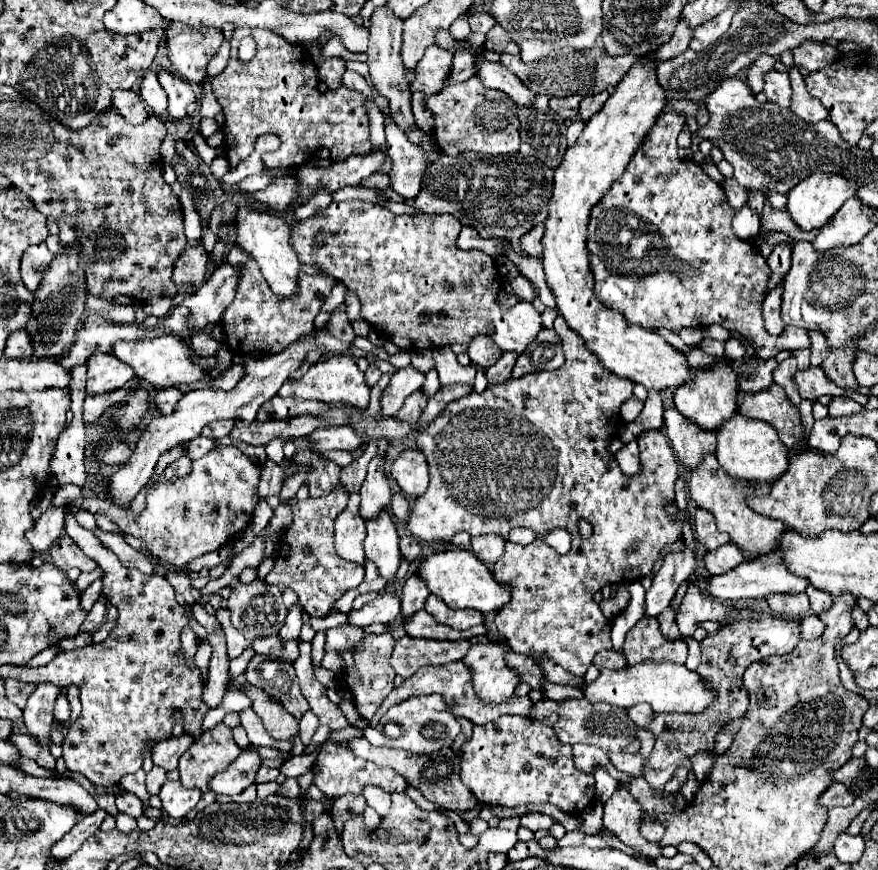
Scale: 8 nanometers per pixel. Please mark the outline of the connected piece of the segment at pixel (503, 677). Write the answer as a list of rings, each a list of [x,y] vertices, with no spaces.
[[[504,641],[476,643],[462,659],[472,669],[474,689],[484,703],[504,703],[520,685],[520,673],[506,665]]]

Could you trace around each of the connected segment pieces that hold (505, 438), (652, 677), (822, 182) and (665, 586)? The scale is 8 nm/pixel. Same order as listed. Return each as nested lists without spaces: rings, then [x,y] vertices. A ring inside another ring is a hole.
[[[562,315],[556,317],[554,321],[554,329],[560,335],[563,352],[565,354],[565,364],[556,369],[556,371],[540,371],[540,373],[530,373],[524,375],[520,379],[508,379],[502,385],[488,385],[482,393],[472,391],[466,397],[460,397],[456,401],[452,401],[436,421],[432,421],[426,429],[422,429],[418,433],[416,445],[418,449],[426,455],[428,459],[428,467],[430,467],[430,487],[428,491],[416,499],[416,503],[412,505],[412,511],[408,515],[406,521],[406,529],[422,539],[422,541],[448,541],[452,539],[456,533],[465,531],[470,533],[472,537],[482,535],[482,533],[494,533],[504,537],[506,541],[506,551],[504,555],[494,563],[494,577],[500,583],[508,583],[514,591],[512,591],[512,599],[508,601],[508,605],[504,609],[498,611],[496,615],[496,627],[502,633],[502,637],[506,639],[506,643],[510,645],[510,649],[514,653],[522,653],[522,655],[532,655],[532,657],[546,657],[550,661],[554,661],[556,665],[564,667],[566,671],[574,673],[574,675],[584,675],[590,661],[594,659],[594,655],[602,649],[612,649],[612,641],[610,641],[610,621],[602,615],[600,605],[594,601],[594,595],[590,593],[598,593],[604,585],[610,583],[622,583],[622,581],[634,581],[634,579],[642,579],[648,577],[654,569],[654,563],[660,559],[660,551],[670,545],[676,543],[682,537],[682,525],[680,523],[672,523],[670,517],[664,511],[666,501],[664,499],[674,499],[674,481],[678,477],[678,461],[674,457],[674,453],[656,453],[656,445],[652,445],[652,439],[660,439],[660,431],[644,431],[642,437],[638,439],[638,449],[640,453],[646,453],[646,457],[640,457],[642,461],[642,471],[638,477],[628,477],[622,473],[622,469],[618,467],[614,455],[608,451],[608,445],[618,437],[620,433],[620,405],[632,397],[632,389],[634,389],[634,381],[626,381],[624,377],[618,377],[614,373],[610,373],[600,361],[598,357],[594,357],[594,353],[590,353],[586,349],[586,345],[582,345],[582,337],[578,337],[578,333],[574,333],[566,321],[562,321]],[[586,519],[592,525],[592,537],[590,539],[582,539],[580,531],[578,531],[578,521]],[[514,527],[528,527],[536,533],[536,539],[530,545],[518,545],[508,541],[508,531]],[[552,529],[566,529],[572,535],[572,545],[570,551],[566,555],[556,553],[548,543],[546,543],[546,535]]]
[[[642,661],[632,667],[624,667],[618,671],[604,669],[598,679],[590,685],[584,685],[588,701],[606,701],[618,707],[632,707],[638,703],[650,703],[656,713],[702,713],[716,697],[716,693],[702,685],[702,679],[696,671],[686,669],[686,665],[678,665],[672,661]]]
[[[814,173],[804,181],[800,181],[788,193],[788,213],[800,229],[814,231],[824,227],[848,199],[856,197],[856,191],[858,191],[858,183],[854,179],[846,179],[836,173]]]
[[[686,543],[682,545],[680,553],[668,553],[652,581],[652,587],[646,591],[646,615],[658,617],[670,605],[678,585],[688,579],[694,569],[696,555]]]

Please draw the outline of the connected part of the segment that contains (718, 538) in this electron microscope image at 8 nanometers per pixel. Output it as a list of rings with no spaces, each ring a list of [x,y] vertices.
[[[696,509],[694,523],[696,523],[696,539],[708,551],[718,549],[730,541],[730,537],[726,537],[726,533],[718,531],[714,515],[710,515],[706,509]]]

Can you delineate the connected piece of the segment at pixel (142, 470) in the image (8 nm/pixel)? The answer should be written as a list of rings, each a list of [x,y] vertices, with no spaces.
[[[322,327],[322,329],[316,329],[314,331],[316,337],[314,339],[308,339],[308,337],[302,337],[298,339],[292,347],[284,349],[282,353],[276,353],[276,355],[270,355],[270,357],[246,357],[244,359],[244,365],[246,365],[246,377],[232,389],[232,391],[222,391],[222,389],[212,389],[212,387],[206,387],[206,389],[196,389],[196,391],[190,391],[186,393],[174,413],[170,415],[164,415],[164,417],[156,417],[150,427],[142,433],[130,461],[126,465],[122,465],[118,471],[114,471],[110,477],[108,477],[108,493],[106,493],[106,501],[110,501],[112,505],[116,507],[126,507],[148,483],[148,479],[152,477],[154,473],[154,467],[156,467],[156,461],[158,457],[178,445],[178,443],[188,443],[190,439],[198,437],[202,427],[216,421],[216,419],[244,419],[244,421],[254,421],[256,419],[256,413],[258,409],[268,401],[272,399],[278,389],[282,387],[282,383],[290,377],[290,373],[294,369],[300,367],[300,363],[306,359],[306,353],[310,349],[320,349],[324,351],[326,355],[338,355],[350,354],[353,357],[360,358],[366,357],[368,353],[357,348],[353,344],[344,343],[330,337],[330,333]]]

